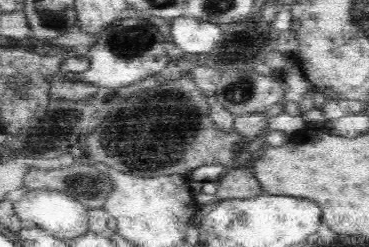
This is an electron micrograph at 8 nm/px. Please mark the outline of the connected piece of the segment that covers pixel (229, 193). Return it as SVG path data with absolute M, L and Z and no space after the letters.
M248 166L227 169L218 179L216 196L219 200L253 198L263 195L260 182Z

